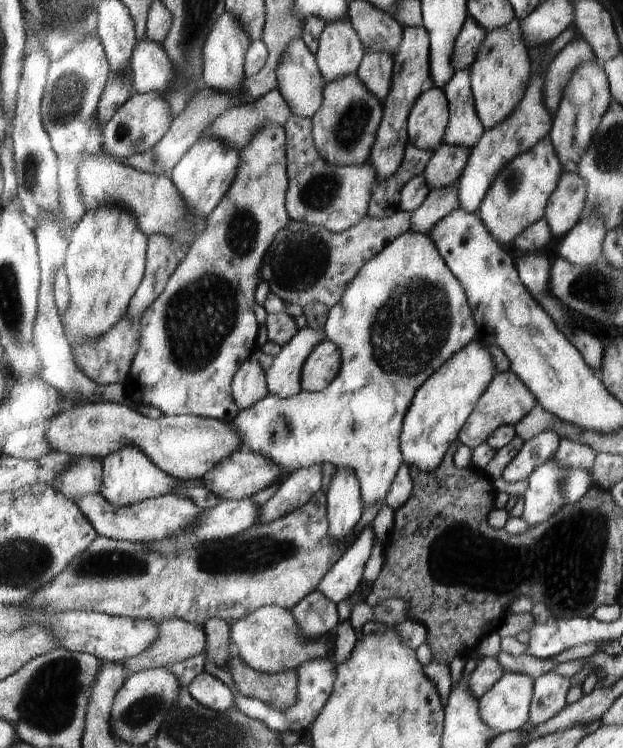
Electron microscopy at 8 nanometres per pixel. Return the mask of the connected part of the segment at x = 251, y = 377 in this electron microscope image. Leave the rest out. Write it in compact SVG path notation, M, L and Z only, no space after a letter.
M261 350L254 351L253 357L246 360L233 382L233 393L239 410L250 408L261 401L268 393L265 378L265 356Z

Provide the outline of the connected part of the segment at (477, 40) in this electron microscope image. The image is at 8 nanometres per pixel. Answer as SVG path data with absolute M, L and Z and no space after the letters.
M466 17L464 28L457 37L454 58L452 58L456 72L472 69L472 64L477 58L477 50L480 49L487 33L485 27L476 22L475 18Z

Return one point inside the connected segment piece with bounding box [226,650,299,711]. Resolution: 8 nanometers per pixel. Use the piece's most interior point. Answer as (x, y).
(279, 691)

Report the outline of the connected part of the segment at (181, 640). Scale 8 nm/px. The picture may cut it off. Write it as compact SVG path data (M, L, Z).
M168 619L161 626L161 638L152 649L126 661L133 675L146 669L171 669L179 662L209 652L207 630L184 619Z

